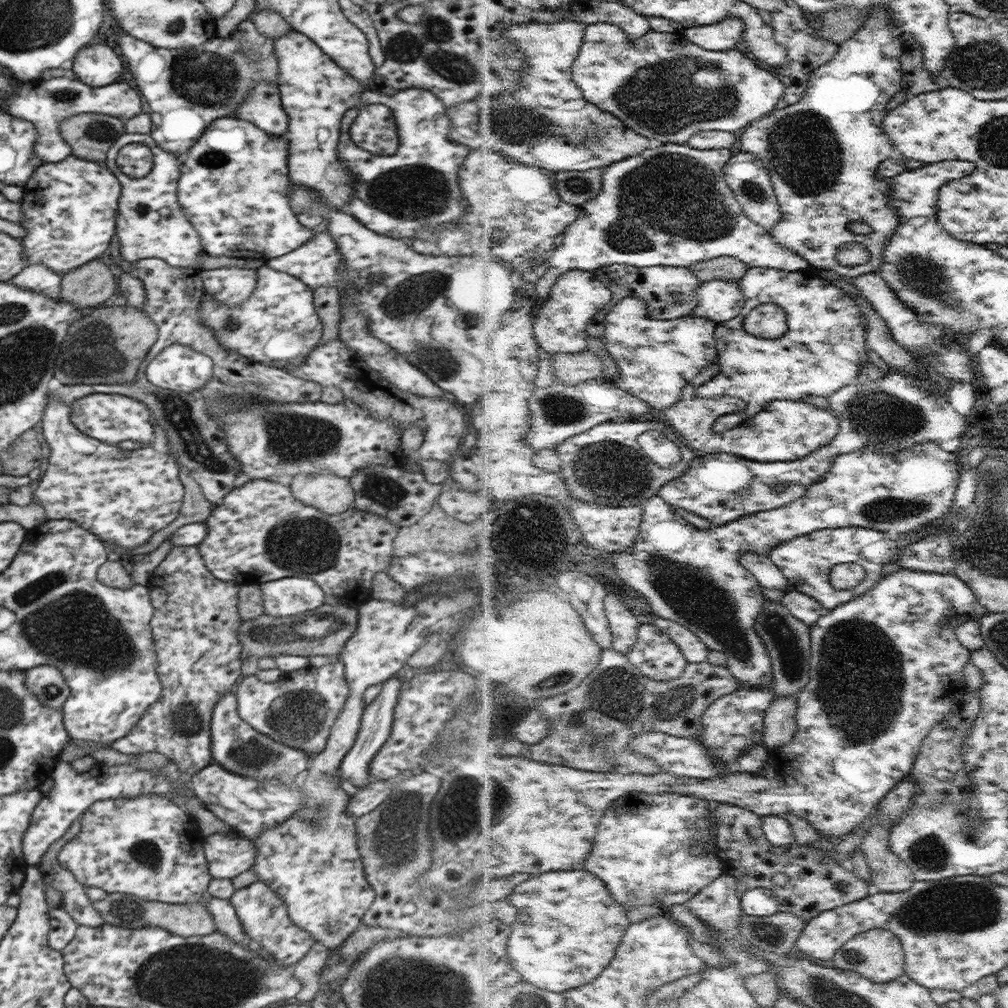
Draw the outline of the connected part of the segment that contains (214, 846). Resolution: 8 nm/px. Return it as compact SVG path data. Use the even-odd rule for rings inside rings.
M212 834L203 842L210 876L232 879L252 868L257 860L257 848L248 838L228 838L224 834Z

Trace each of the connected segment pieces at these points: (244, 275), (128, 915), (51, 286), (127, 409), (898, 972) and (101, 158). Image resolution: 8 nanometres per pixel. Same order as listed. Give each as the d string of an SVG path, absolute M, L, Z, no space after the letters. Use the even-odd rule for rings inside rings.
M222 267L212 270L200 270L205 292L219 303L233 307L244 302L256 288L254 269Z
M120 892L108 893L100 901L94 901L93 907L100 912L105 923L124 928L144 928L148 926L162 927L172 934L188 938L190 936L208 936L217 930L212 915L206 910L203 902L184 905L168 905L167 903L144 900L134 895Z
M42 263L26 266L9 282L32 292L43 294L48 298L59 298L61 293L62 274L56 274Z
M96 393L74 399L71 402L70 420L80 432L106 444L133 440L148 446L155 438L151 411L143 402L131 396Z
M873 928L847 942L835 956L835 964L843 970L861 972L878 983L892 982L907 973L907 952L903 940L891 930Z
M100 113L78 114L66 118L60 124L60 135L65 144L72 149L72 155L90 162L103 163L107 159L108 150L126 134L124 120Z

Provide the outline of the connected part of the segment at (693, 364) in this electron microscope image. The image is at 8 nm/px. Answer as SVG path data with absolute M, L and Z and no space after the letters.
M629 296L622 302L613 304L608 312L607 333L603 341L619 365L620 373L614 381L620 388L647 400L656 410L665 412L684 400L684 388L719 359L719 323L709 318L692 314L676 320L656 320L650 317L646 301L637 296Z

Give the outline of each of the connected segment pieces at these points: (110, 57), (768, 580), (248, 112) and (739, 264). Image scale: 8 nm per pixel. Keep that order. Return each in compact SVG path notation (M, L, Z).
M96 43L81 48L68 64L69 74L91 87L103 87L116 83L124 64L108 45Z
M750 551L744 553L741 560L758 577L764 590L790 590L790 580L770 555Z
M258 81L249 95L236 109L233 118L248 121L270 137L285 137L288 131L288 114L282 108L279 85Z
M722 256L709 261L696 263L691 266L696 276L700 277L703 282L711 280L742 280L747 272L751 269L751 265L746 264L742 259L734 256Z

